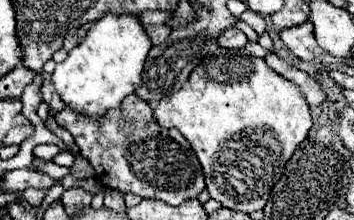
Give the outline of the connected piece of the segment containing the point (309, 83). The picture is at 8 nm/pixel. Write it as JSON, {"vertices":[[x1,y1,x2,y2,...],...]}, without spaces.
{"vertices":[[270,53,264,61,266,61,268,67,274,69,278,75,282,75,284,79,296,83,296,85,300,87,304,99,308,101,308,105,318,105,318,103,322,103,322,101,326,99,326,95,324,95,324,91,320,89,320,85,318,85,312,77,308,77,308,73,304,73,304,71,300,71,300,69,288,65,288,63,284,63,282,59,276,57,276,53]]}

